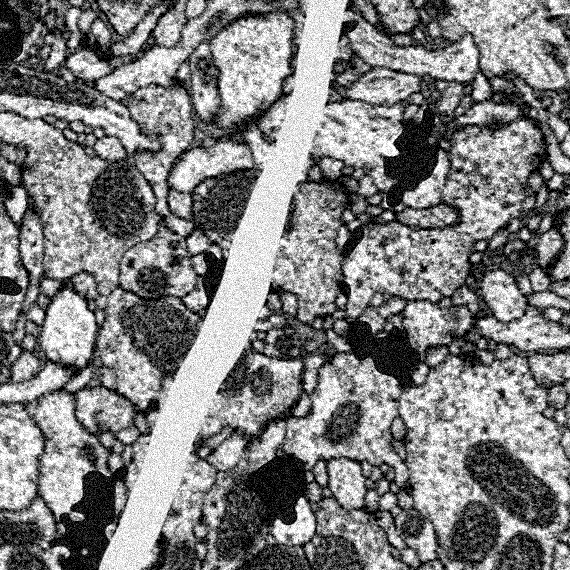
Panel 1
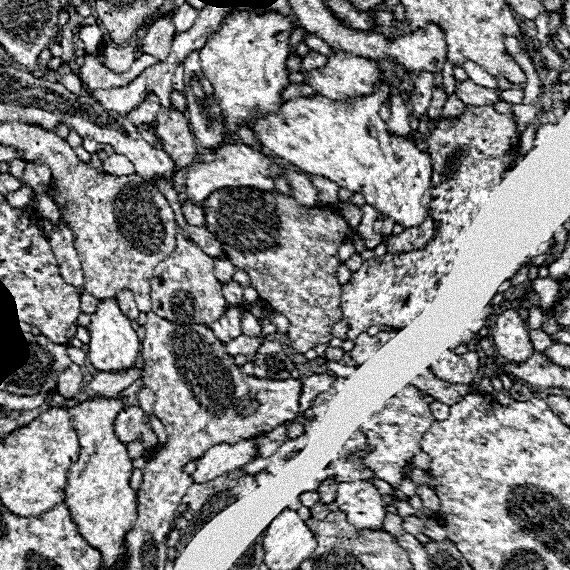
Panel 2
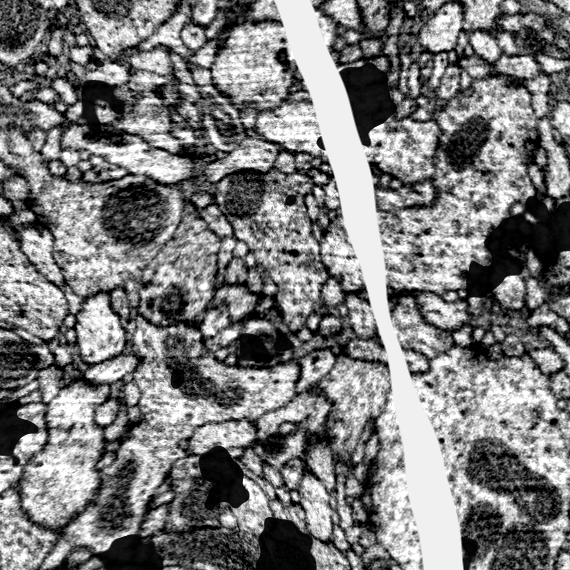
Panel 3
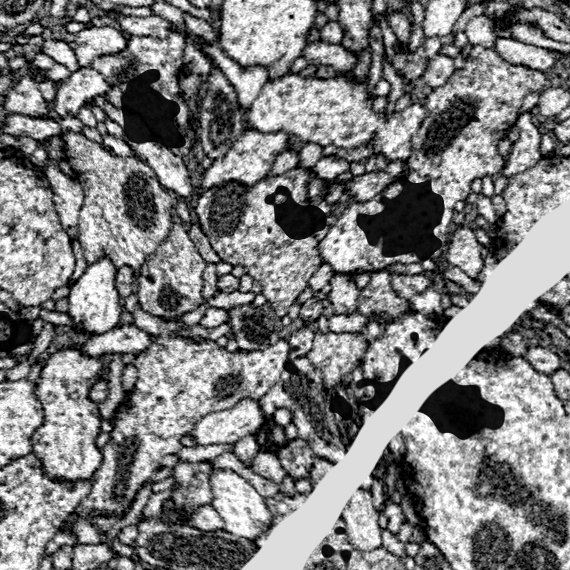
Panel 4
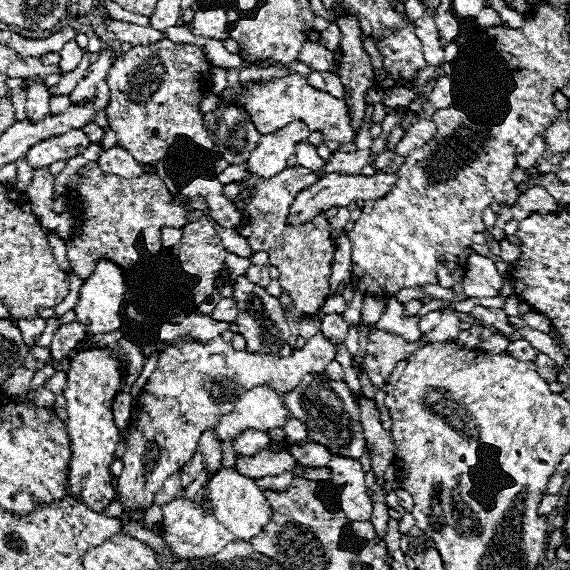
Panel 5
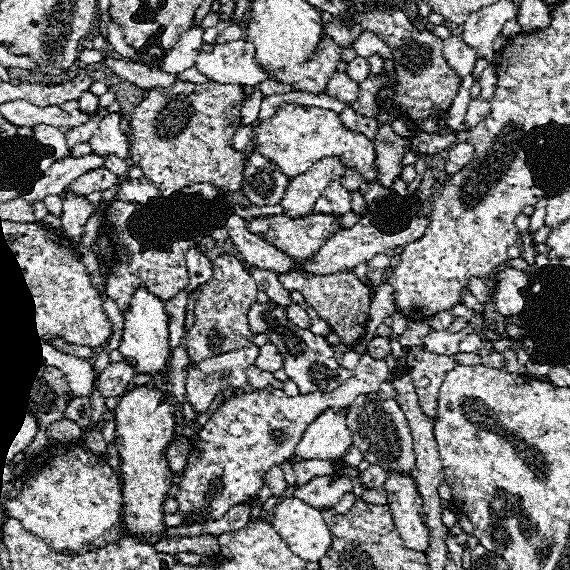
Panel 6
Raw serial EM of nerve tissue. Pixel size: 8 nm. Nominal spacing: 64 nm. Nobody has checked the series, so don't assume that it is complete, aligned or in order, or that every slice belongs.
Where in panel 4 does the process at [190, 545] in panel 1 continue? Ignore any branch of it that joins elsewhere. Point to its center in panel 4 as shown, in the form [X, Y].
[183, 379]

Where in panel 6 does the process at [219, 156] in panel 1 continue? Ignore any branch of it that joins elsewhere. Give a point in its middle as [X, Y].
[304, 190]

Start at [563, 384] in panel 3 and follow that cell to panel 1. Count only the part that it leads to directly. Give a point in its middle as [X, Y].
[558, 397]

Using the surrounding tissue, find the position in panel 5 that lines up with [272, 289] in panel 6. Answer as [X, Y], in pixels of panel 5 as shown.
[241, 250]

